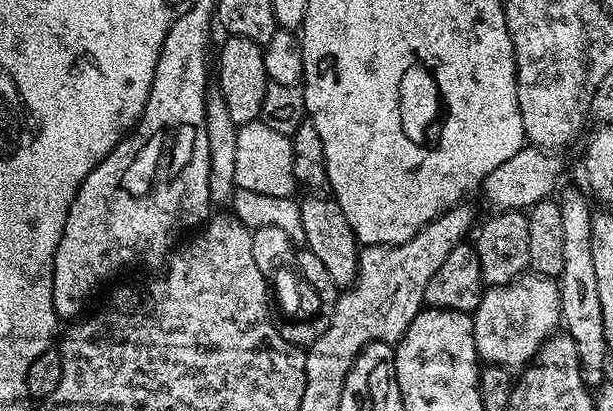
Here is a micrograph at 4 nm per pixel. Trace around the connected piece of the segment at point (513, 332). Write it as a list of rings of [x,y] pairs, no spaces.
[[[527,272],[506,286],[493,286],[483,293],[474,311],[474,343],[479,359],[491,366],[518,372],[533,362],[538,350],[560,326],[560,292],[555,279]]]

